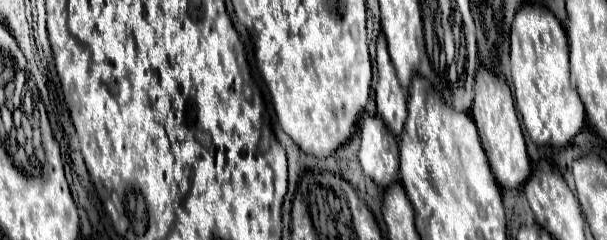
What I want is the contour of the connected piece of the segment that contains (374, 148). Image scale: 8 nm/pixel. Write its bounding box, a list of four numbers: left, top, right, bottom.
[361,116,399,188]

